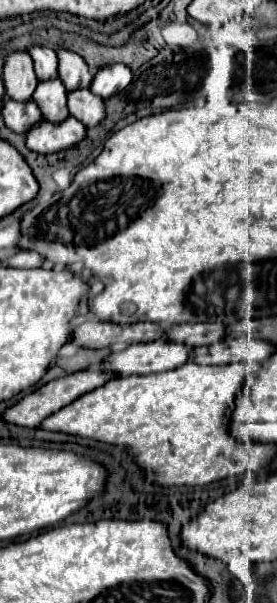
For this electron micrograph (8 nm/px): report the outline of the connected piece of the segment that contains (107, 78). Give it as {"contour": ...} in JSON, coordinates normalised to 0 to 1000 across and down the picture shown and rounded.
{"contour":[[[415,106],[365,113],[329,136],[329,153],[372,166],[408,163],[415,156],[444,153],[473,139],[473,116],[451,106]]]}

